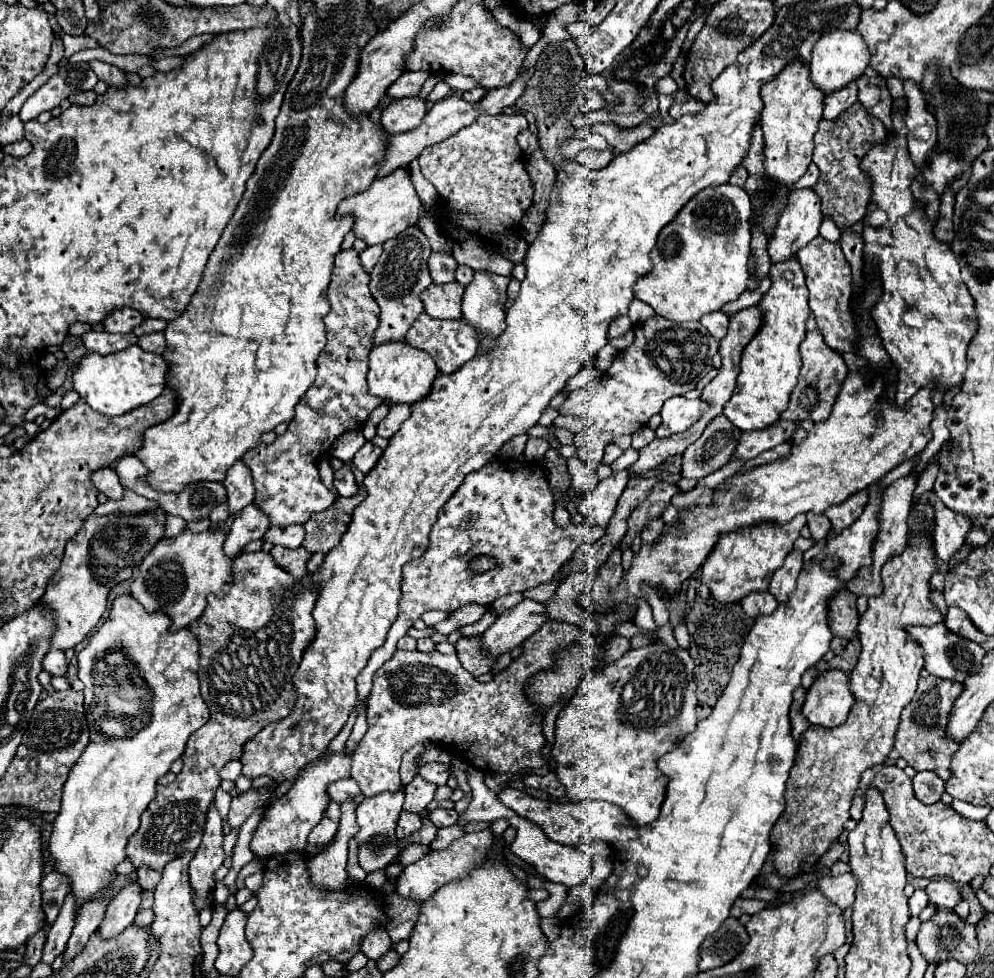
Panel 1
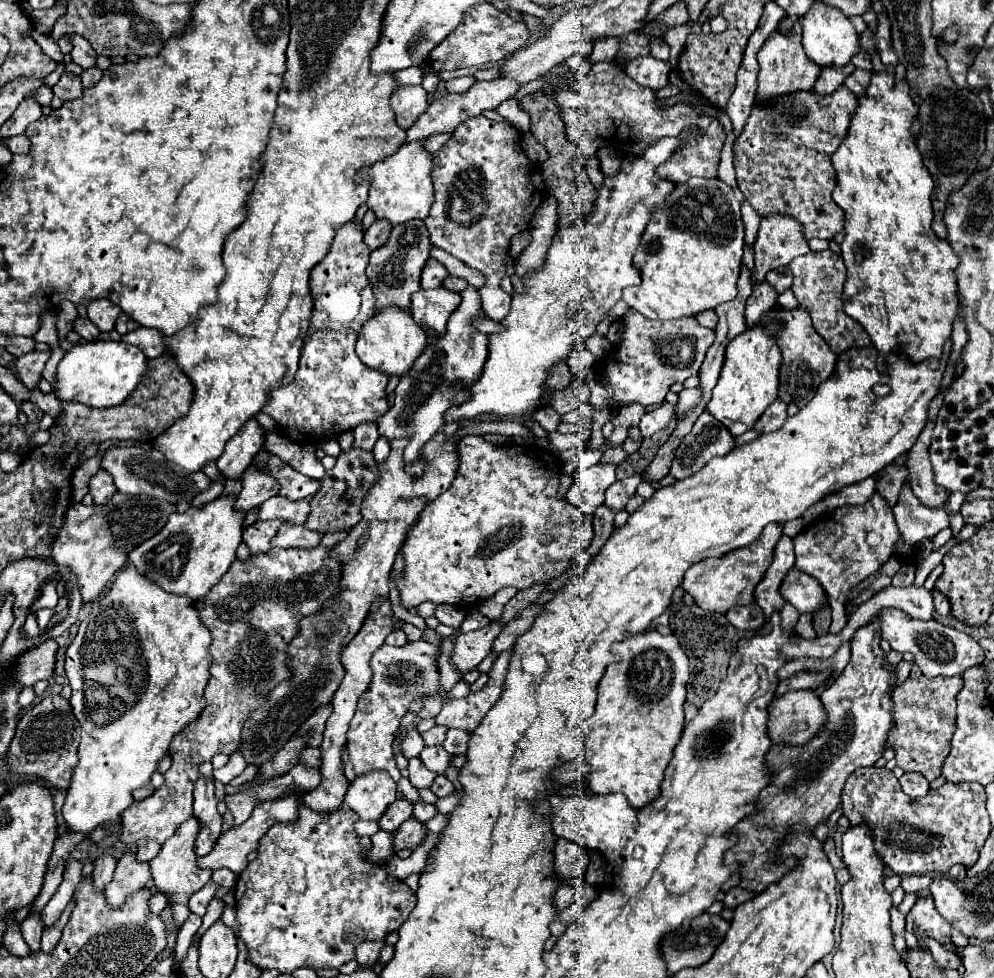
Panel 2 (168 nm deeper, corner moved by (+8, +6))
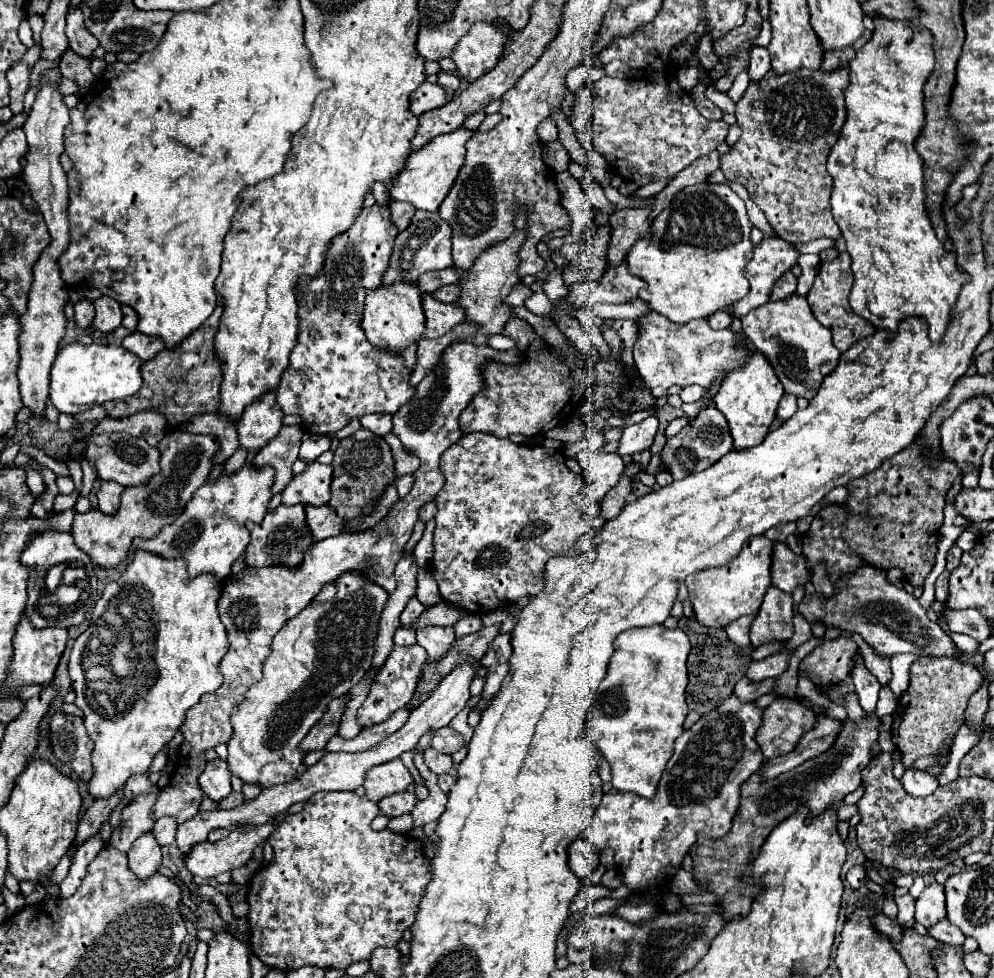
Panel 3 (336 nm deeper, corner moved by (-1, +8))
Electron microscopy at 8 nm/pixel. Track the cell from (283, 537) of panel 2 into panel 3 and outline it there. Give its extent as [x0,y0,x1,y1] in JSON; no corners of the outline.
[306,507,344,539]

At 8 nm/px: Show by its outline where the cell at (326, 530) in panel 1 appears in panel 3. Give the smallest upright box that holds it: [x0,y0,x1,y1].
[328,429,396,521]

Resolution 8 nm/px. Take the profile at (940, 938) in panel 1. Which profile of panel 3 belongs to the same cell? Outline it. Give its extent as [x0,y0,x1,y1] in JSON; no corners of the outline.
[916,883,946,927]

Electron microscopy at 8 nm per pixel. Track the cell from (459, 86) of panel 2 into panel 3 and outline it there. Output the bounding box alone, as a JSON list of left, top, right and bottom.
[438,71,460,91]

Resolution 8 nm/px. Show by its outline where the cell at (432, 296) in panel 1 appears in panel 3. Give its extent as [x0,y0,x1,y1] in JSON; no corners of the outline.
[422,295,464,339]

